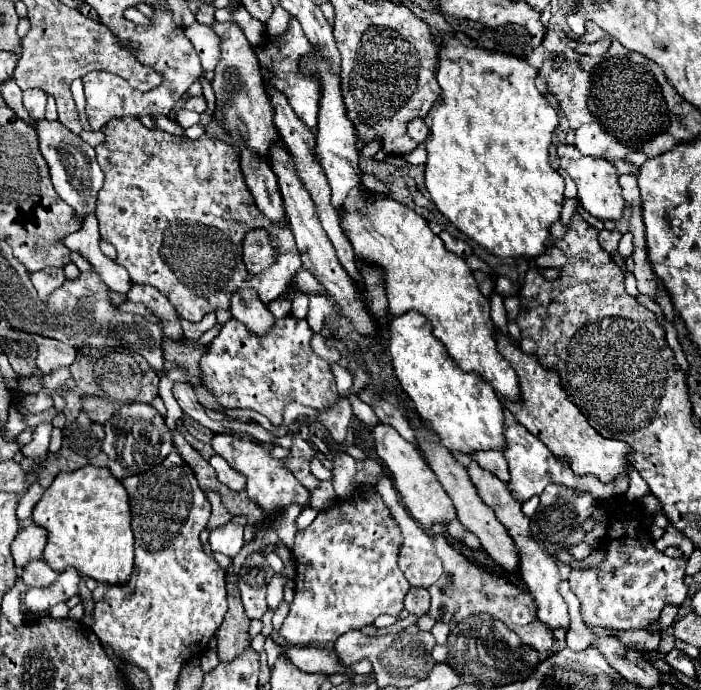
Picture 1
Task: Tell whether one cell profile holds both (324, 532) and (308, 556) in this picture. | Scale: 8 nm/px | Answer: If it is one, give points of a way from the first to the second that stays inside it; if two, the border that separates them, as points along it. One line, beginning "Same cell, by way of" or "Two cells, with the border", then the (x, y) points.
Same cell, by way of (317, 543)

